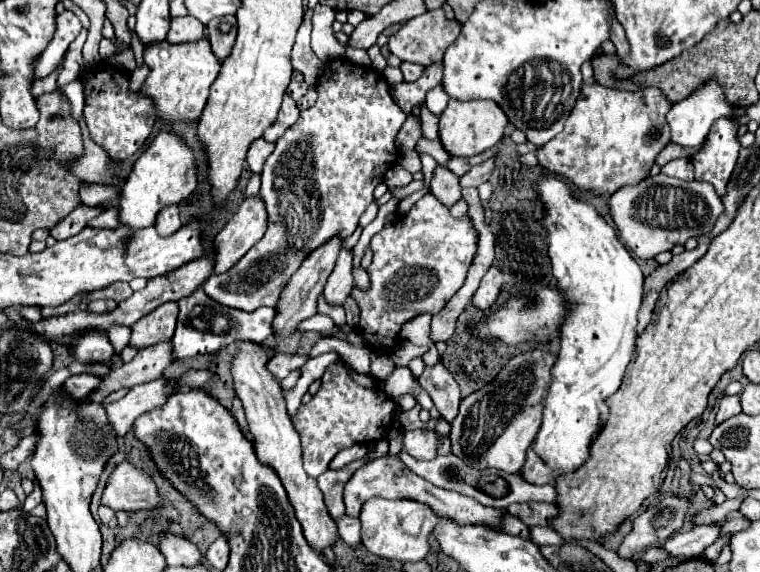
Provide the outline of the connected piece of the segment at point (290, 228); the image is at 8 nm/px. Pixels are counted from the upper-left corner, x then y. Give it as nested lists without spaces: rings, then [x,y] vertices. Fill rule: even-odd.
[[[347,58],[331,60],[323,68],[317,92],[319,102],[309,110],[301,110],[299,120],[277,140],[273,154],[263,166],[259,194],[269,212],[269,228],[265,236],[231,270],[211,274],[201,286],[211,300],[223,306],[247,312],[261,306],[275,306],[287,280],[297,272],[309,252],[325,244],[331,236],[347,238],[355,232],[361,214],[373,202],[373,190],[383,182],[383,176],[389,170],[389,162],[395,164],[399,158],[395,138],[405,124],[407,114],[393,100],[391,86],[381,72],[355,66]]]

